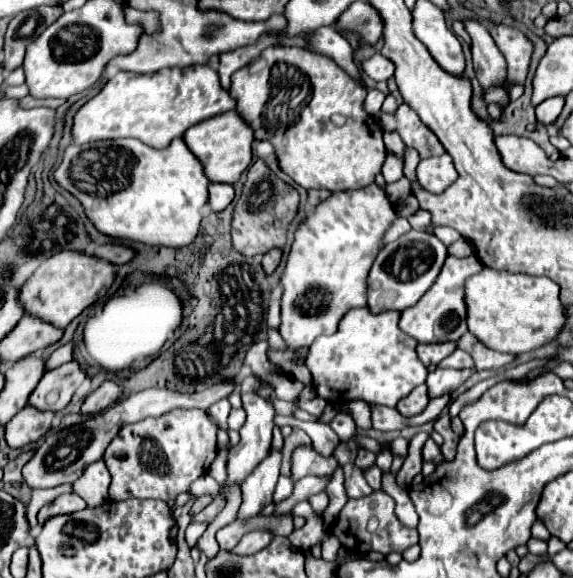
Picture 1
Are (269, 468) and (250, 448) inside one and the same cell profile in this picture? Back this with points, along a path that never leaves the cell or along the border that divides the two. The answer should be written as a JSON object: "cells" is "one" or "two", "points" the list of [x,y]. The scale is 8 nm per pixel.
{"cells":"two","points":[[240,485],[245,481],[245,478],[265,459],[265,456],[268,456],[269,450],[272,447]]}

